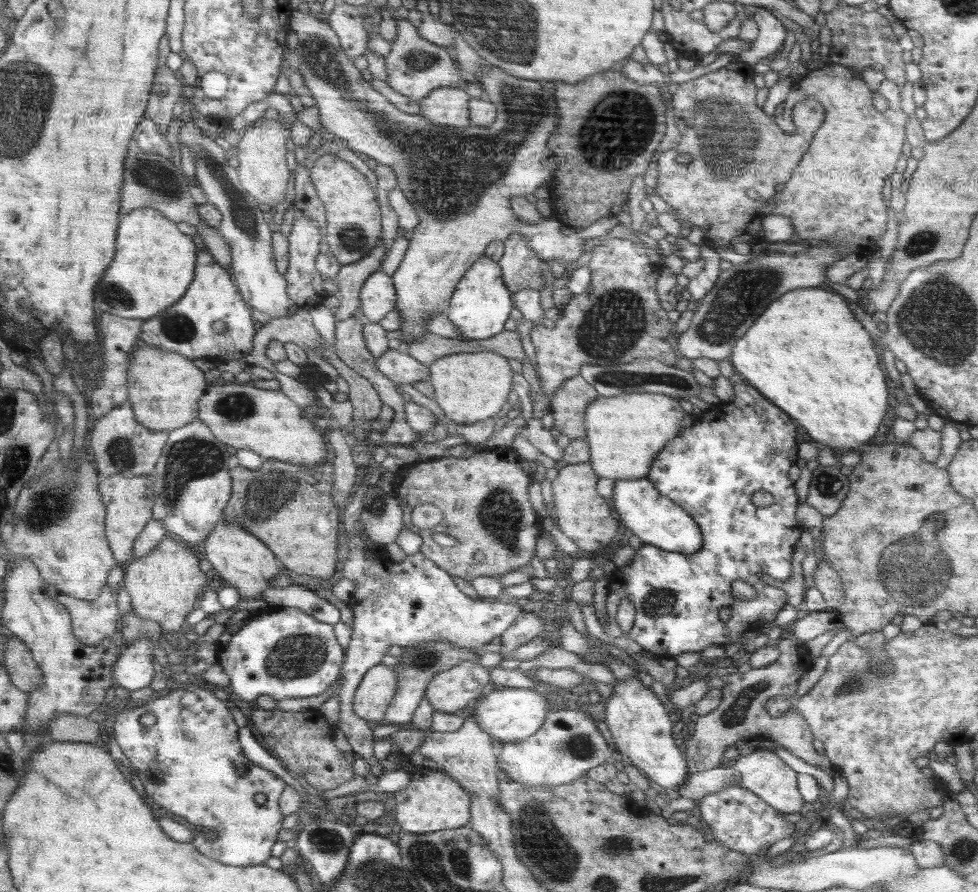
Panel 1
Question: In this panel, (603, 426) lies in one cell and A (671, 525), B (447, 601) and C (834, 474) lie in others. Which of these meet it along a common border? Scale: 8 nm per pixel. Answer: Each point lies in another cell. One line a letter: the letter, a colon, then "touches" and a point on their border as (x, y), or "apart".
A: touches (631, 478)
B: apart
C: apart

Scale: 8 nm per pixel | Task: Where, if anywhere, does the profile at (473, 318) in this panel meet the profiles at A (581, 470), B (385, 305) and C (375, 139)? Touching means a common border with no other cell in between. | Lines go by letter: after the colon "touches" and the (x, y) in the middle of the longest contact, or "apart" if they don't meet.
A: apart
B: apart
C: touches (459, 281)

